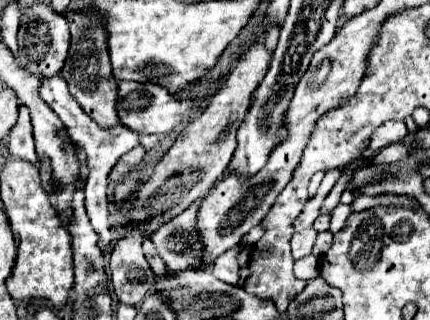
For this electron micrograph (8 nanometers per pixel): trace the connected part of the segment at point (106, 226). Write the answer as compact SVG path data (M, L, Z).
M60 74L56 78L42 78L40 96L60 116L60 120L64 122L64 126L66 126L68 134L72 136L72 140L88 156L90 176L88 176L88 182L86 182L86 188L84 188L84 202L86 202L86 210L88 210L88 218L92 222L92 228L96 230L96 234L100 238L100 250L110 252L110 246L112 246L112 224L110 224L110 218L108 218L108 190L106 190L108 182L110 182L108 174L114 168L114 164L118 162L118 158L138 144L140 134L136 134L134 130L128 130L128 128L124 128L120 124L116 124L114 128L112 126L110 128L96 126L96 122L92 122L88 118L88 114L84 114L84 110L72 98L72 94L68 92L68 86L66 86L66 82L64 82L64 78Z

